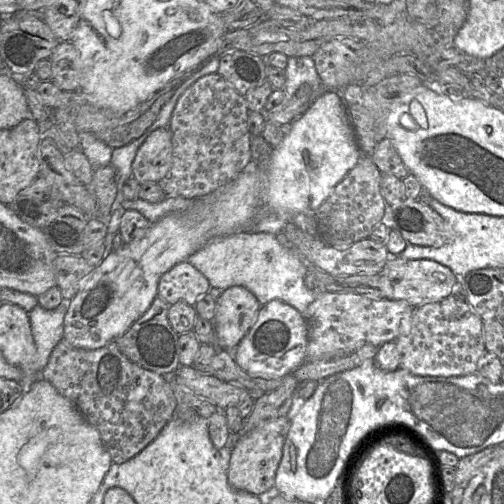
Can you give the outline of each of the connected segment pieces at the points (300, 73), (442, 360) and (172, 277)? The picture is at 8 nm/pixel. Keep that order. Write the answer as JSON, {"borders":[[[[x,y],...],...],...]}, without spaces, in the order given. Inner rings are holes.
{"borders":[[[[311,56],[289,57],[284,73],[286,79],[283,88],[285,98],[293,97],[304,83],[308,83],[312,88],[311,105],[323,93],[327,91],[336,91],[325,88]]],[[[453,295],[438,302],[414,307],[409,334],[395,341],[401,354],[400,367],[417,376],[452,377],[473,374],[477,371],[478,361],[486,352],[483,328],[483,321],[470,305]]],[[[182,261],[161,276],[157,297],[170,306],[184,302],[194,307],[210,288],[209,281],[199,270],[188,261]]]]}

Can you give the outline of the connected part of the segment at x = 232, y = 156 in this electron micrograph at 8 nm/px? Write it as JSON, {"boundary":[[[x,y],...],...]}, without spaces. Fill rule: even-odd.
{"boundary":[[[219,74],[199,78],[179,98],[168,128],[172,134],[173,162],[169,174],[159,182],[167,196],[196,199],[207,196],[237,178],[251,161],[248,107],[239,94]]]}

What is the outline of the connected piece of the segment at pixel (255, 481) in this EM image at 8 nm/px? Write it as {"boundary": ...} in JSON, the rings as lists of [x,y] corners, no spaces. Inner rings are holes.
{"boundary":[[[287,416],[279,417],[241,435],[232,448],[227,468],[228,482],[234,489],[261,495],[274,486],[290,424]]]}

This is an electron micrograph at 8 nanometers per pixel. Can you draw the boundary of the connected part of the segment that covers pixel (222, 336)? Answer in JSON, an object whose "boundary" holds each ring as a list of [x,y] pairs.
{"boundary":[[[233,286],[216,302],[213,327],[219,350],[233,352],[258,319],[262,305],[247,288]]]}

